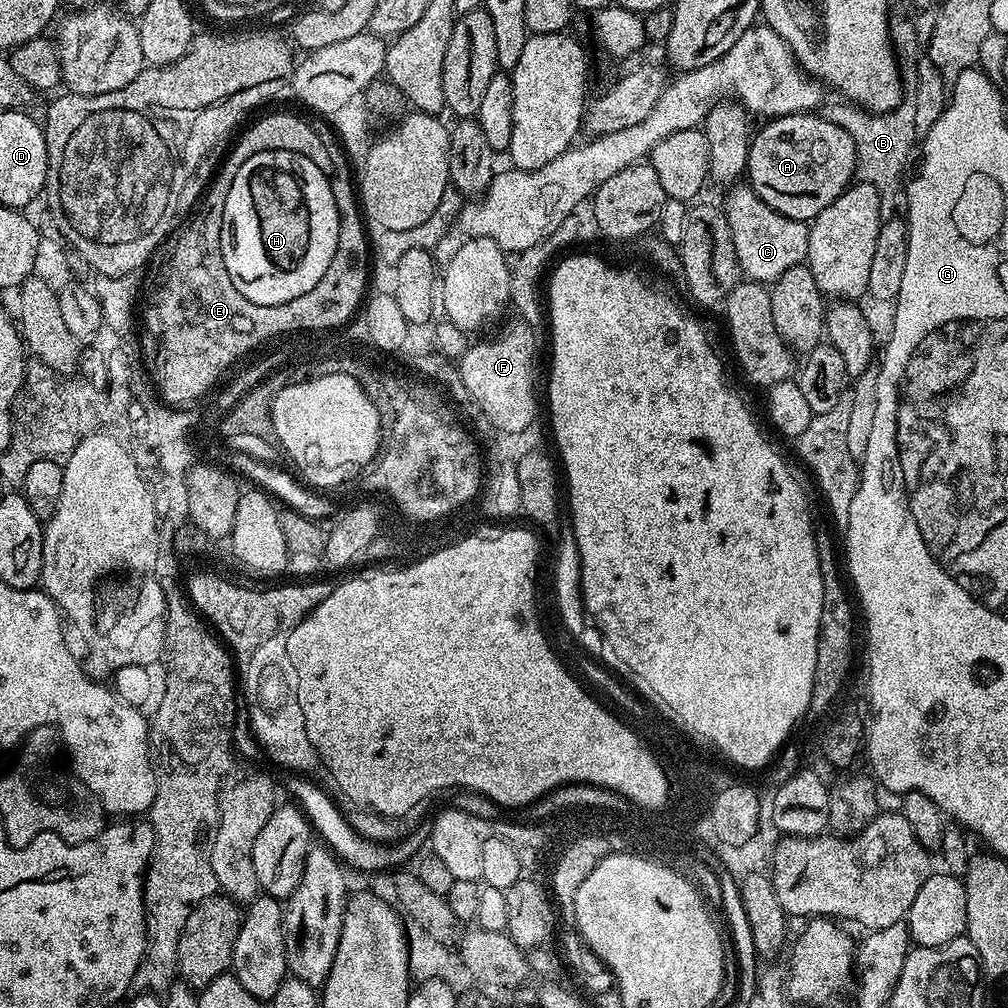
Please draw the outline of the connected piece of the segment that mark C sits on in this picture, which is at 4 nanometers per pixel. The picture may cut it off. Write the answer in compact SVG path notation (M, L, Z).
M751 186L740 187L733 187L729 191L733 192L722 202L722 209L729 222L741 273L749 281L768 286L782 278L786 270L807 261L809 225L795 221L794 218L784 217L771 209L766 202L760 200Z

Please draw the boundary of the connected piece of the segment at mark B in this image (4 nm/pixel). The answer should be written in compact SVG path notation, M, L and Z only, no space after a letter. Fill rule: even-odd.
M913 19L896 21L891 25L893 51L897 55L910 58L912 62L901 65L901 83L904 85L904 97L898 105L886 112L870 112L867 109L848 102L840 104L823 105L820 110L822 118L832 124L844 128L850 134L857 152L855 179L859 183L874 186L878 190L881 205L896 201L900 196L900 178L904 172L908 156L914 150L918 133L916 131L916 104L917 90L919 90L919 70L914 61L922 54L922 45L916 38L916 28ZM916 138L916 141L914 142Z

